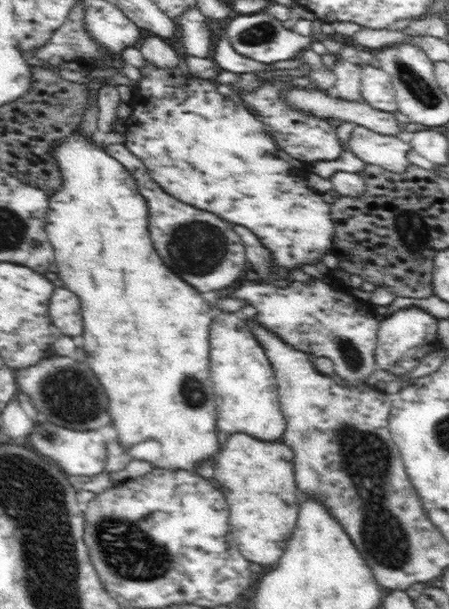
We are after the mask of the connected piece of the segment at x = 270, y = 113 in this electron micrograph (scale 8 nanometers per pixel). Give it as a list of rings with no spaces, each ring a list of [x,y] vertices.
[[[265,82],[263,86],[259,86],[252,91],[241,93],[240,101],[255,114],[262,123],[271,126],[269,134],[275,138],[277,146],[281,150],[285,150],[289,156],[293,156],[295,160],[303,160],[307,164],[319,161],[337,160],[343,152],[341,143],[337,138],[336,128],[329,121],[312,116],[303,110],[296,110],[288,106],[281,99],[281,92],[285,88],[295,88],[293,84],[287,82]]]

